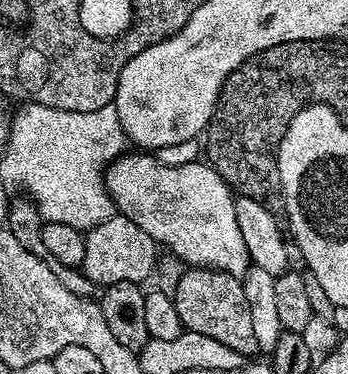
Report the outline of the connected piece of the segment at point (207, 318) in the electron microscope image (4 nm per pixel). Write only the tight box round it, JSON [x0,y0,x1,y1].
[172,267,259,357]

